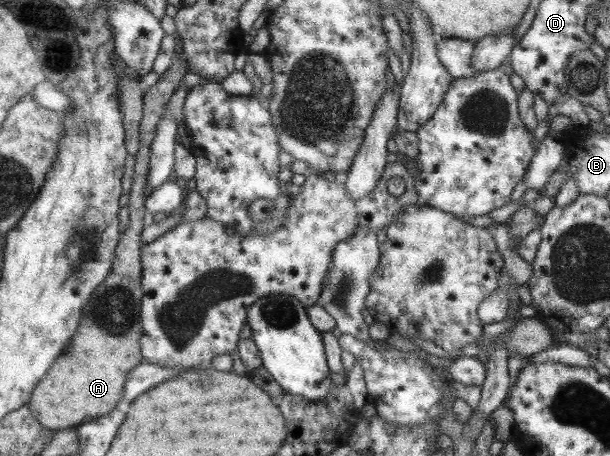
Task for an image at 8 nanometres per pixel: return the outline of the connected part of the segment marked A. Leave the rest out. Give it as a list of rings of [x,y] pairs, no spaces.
[[[181,53],[179,57],[174,57],[169,68],[158,78],[158,81],[145,88],[142,96],[142,117],[139,125],[139,149],[137,155],[135,155],[135,172],[132,176],[129,203],[127,204],[129,223],[127,223],[124,234],[121,235],[120,243],[117,244],[115,258],[112,260],[112,268],[108,277],[97,286],[84,304],[83,314],[85,316],[81,316],[81,328],[77,328],[77,336],[73,336],[73,344],[69,344],[69,350],[65,350],[67,358],[65,356],[57,358],[57,364],[55,364],[57,370],[49,368],[49,376],[45,376],[45,380],[41,382],[43,386],[37,384],[37,388],[33,390],[33,400],[29,400],[29,404],[27,404],[29,412],[33,412],[33,416],[37,416],[36,421],[45,428],[53,431],[55,429],[75,428],[77,425],[109,414],[117,406],[117,402],[121,402],[121,394],[124,392],[124,384],[128,380],[129,371],[143,362],[140,348],[140,335],[142,334],[140,300],[143,298],[140,282],[143,275],[143,269],[140,265],[140,248],[143,244],[140,241],[140,233],[143,229],[142,221],[145,214],[144,201],[147,199],[143,195],[143,191],[145,190],[145,184],[148,184],[149,148],[151,142],[155,139],[156,126],[162,114],[164,114],[165,104],[169,102],[171,94],[176,91],[178,84],[181,82],[182,74],[187,70],[186,62]]]

